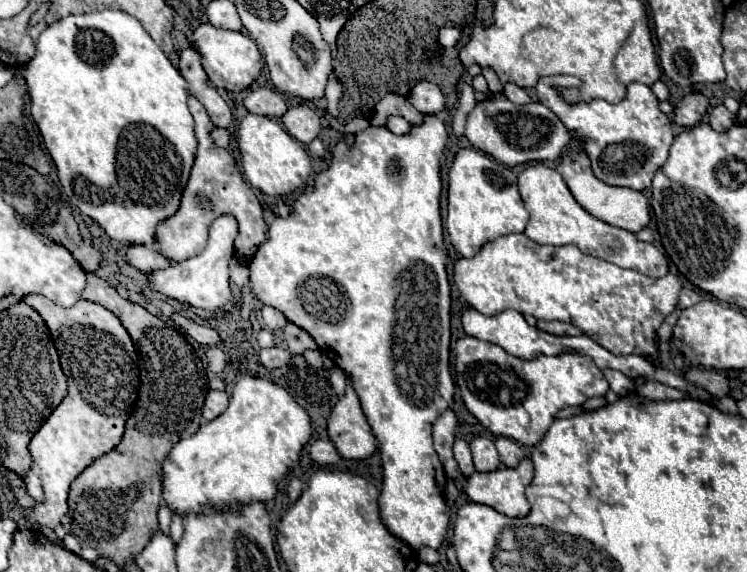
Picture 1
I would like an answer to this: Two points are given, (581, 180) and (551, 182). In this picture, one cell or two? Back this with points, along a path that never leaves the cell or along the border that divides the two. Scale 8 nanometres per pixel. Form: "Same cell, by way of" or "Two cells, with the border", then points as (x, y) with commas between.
Two cells, with the border (556, 169), (564, 177), (565, 184), (568, 184), (569, 190), (573, 193), (573, 198), (587, 212), (592, 213), (599, 220), (613, 225)

